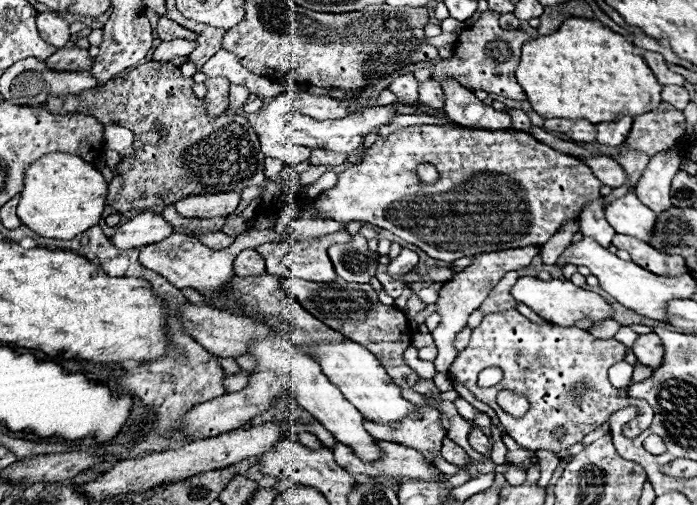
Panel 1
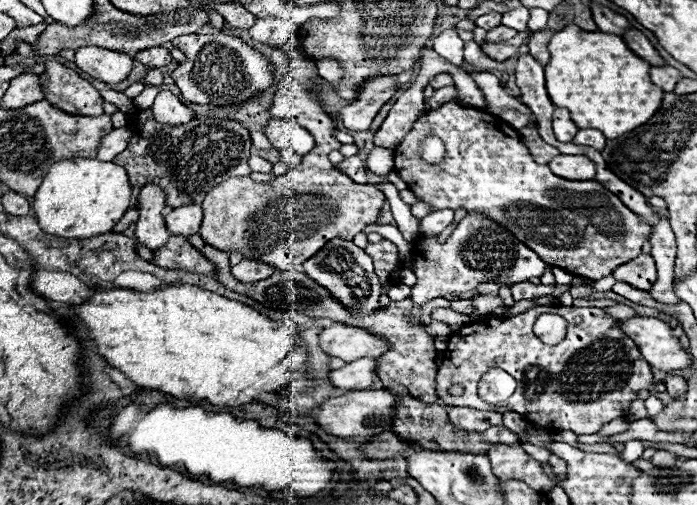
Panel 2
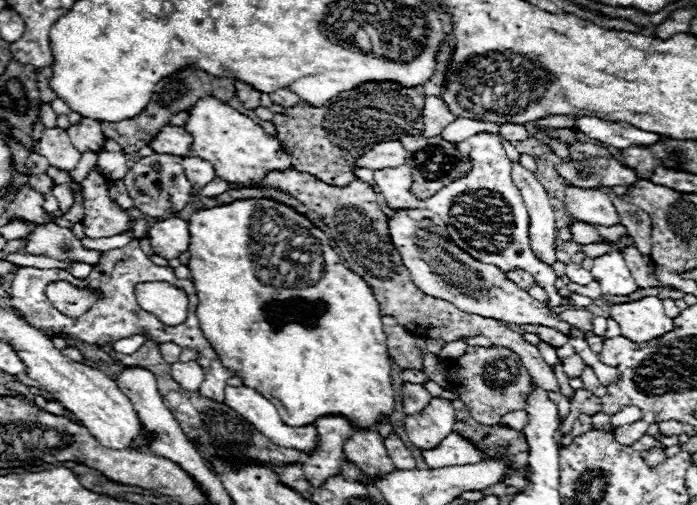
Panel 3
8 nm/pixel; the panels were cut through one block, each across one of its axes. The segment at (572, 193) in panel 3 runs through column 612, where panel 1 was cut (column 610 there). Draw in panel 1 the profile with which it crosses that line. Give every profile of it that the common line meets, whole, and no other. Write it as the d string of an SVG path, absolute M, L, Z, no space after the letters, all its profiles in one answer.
M626 194L624 198L614 200L606 208L606 220L618 234L650 242L656 224L656 214L644 204L640 204L640 200L634 194Z

